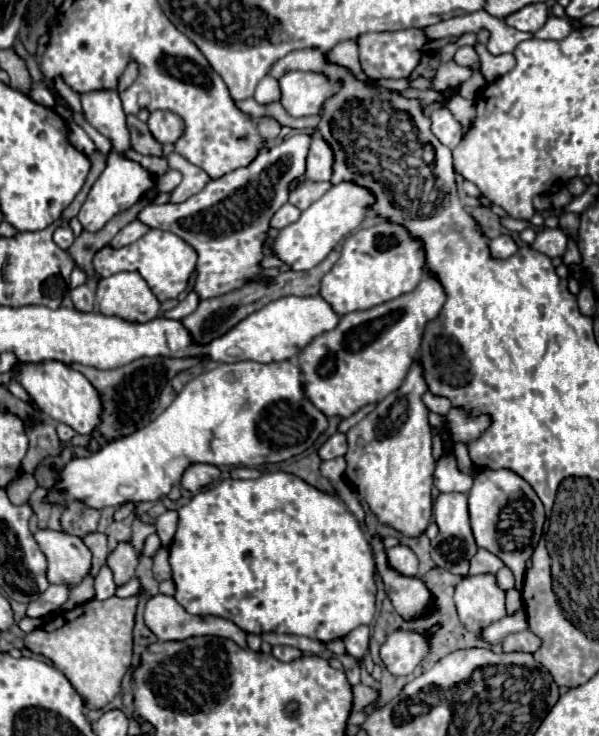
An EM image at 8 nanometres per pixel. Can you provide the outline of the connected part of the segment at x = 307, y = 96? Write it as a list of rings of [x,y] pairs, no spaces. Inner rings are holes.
[[[286,72],[280,80],[282,106],[294,118],[320,114],[324,100],[342,88],[342,80],[332,80],[322,72]]]

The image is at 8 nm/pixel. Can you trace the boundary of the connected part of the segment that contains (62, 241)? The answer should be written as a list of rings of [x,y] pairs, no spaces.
[[[58,226],[58,228],[54,230],[54,242],[56,242],[60,248],[68,250],[68,248],[72,246],[72,242],[74,242],[74,234],[72,234],[70,226]]]

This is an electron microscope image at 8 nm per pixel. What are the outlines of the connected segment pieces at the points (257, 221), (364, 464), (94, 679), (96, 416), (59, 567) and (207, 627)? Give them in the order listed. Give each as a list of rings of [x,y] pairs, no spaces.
[[[312,134],[286,136],[272,148],[260,148],[256,160],[248,168],[236,168],[220,180],[210,180],[202,192],[190,196],[186,202],[148,204],[138,220],[150,228],[168,230],[188,242],[196,254],[196,282],[194,292],[200,300],[224,296],[248,282],[262,282],[264,244],[268,240],[270,220],[274,212],[288,202],[290,184],[306,172],[306,156]]]
[[[412,364],[402,386],[386,396],[376,408],[348,430],[346,474],[344,478],[356,486],[362,500],[368,502],[372,512],[386,524],[404,532],[406,536],[418,536],[426,530],[432,516],[432,430],[428,424],[428,408],[422,396],[428,392],[424,384],[424,368]]]
[[[140,594],[134,598],[84,602],[26,634],[26,648],[50,658],[82,698],[86,698],[90,708],[104,708],[116,694],[120,694],[122,678],[132,666],[132,628],[138,602]]]
[[[50,360],[44,364],[20,364],[16,380],[26,388],[34,404],[52,420],[68,424],[78,434],[92,434],[96,430],[96,424],[100,424],[100,412],[102,412],[102,400],[96,392],[96,388],[76,370]]]
[[[38,530],[34,538],[48,558],[50,584],[74,588],[90,574],[92,552],[80,538],[54,530]]]
[[[156,594],[146,602],[146,626],[158,636],[158,640],[186,640],[192,636],[220,636],[220,638],[230,638],[234,640],[240,648],[246,648],[246,632],[236,628],[236,624],[232,624],[230,620],[224,618],[216,618],[216,616],[192,616],[188,614],[172,596],[164,596],[164,594]]]

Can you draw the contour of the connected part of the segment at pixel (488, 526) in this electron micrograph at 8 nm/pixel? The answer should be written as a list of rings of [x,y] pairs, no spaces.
[[[482,468],[474,472],[474,484],[468,494],[470,508],[470,524],[480,548],[496,554],[516,576],[516,588],[522,588],[526,562],[532,556],[544,526],[544,506],[532,486],[516,472],[508,468],[490,470]]]

